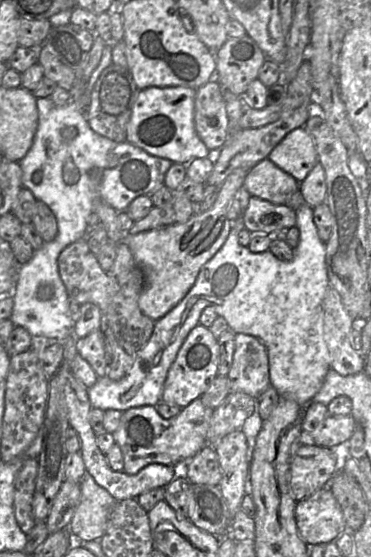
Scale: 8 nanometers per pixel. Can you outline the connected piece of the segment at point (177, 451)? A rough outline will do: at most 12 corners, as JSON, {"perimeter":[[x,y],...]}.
{"perimeter":[[197,398],[170,419],[124,411],[122,471],[182,466],[208,445],[213,410]]}

